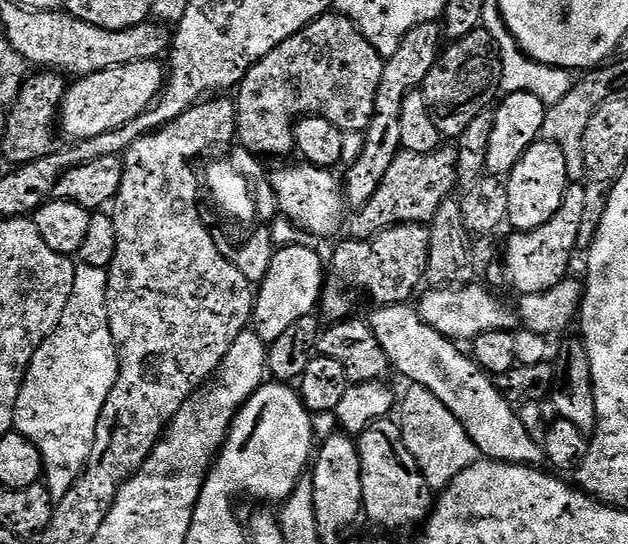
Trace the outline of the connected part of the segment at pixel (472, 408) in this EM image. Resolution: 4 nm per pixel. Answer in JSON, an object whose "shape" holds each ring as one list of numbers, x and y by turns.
{"shape":[[383,305,368,317,379,345,386,351,389,365,412,384,430,390,460,422,485,459,543,467,543,445,530,434,515,413,515,407,496,388,495,381,464,353,455,341,438,334,422,322,419,311,409,305]]}

